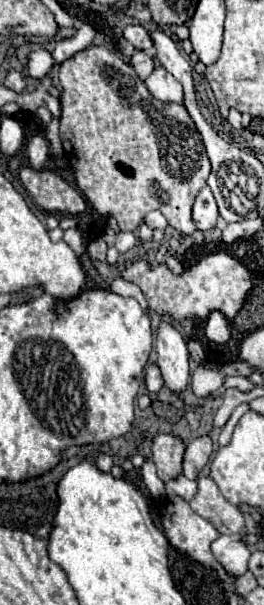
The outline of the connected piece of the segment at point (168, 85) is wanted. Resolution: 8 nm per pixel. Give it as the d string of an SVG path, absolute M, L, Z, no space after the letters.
M158 66L146 78L146 88L160 102L178 102L178 104L184 102L182 84L166 68L162 68L162 66Z

